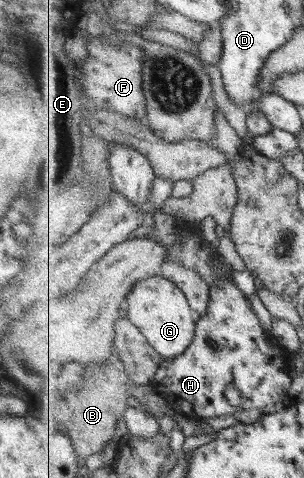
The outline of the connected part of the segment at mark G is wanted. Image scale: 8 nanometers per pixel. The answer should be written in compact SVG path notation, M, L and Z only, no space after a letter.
M156 274L139 281L126 298L126 304L129 320L164 359L180 356L193 344L199 314L192 309L181 286L170 278Z

